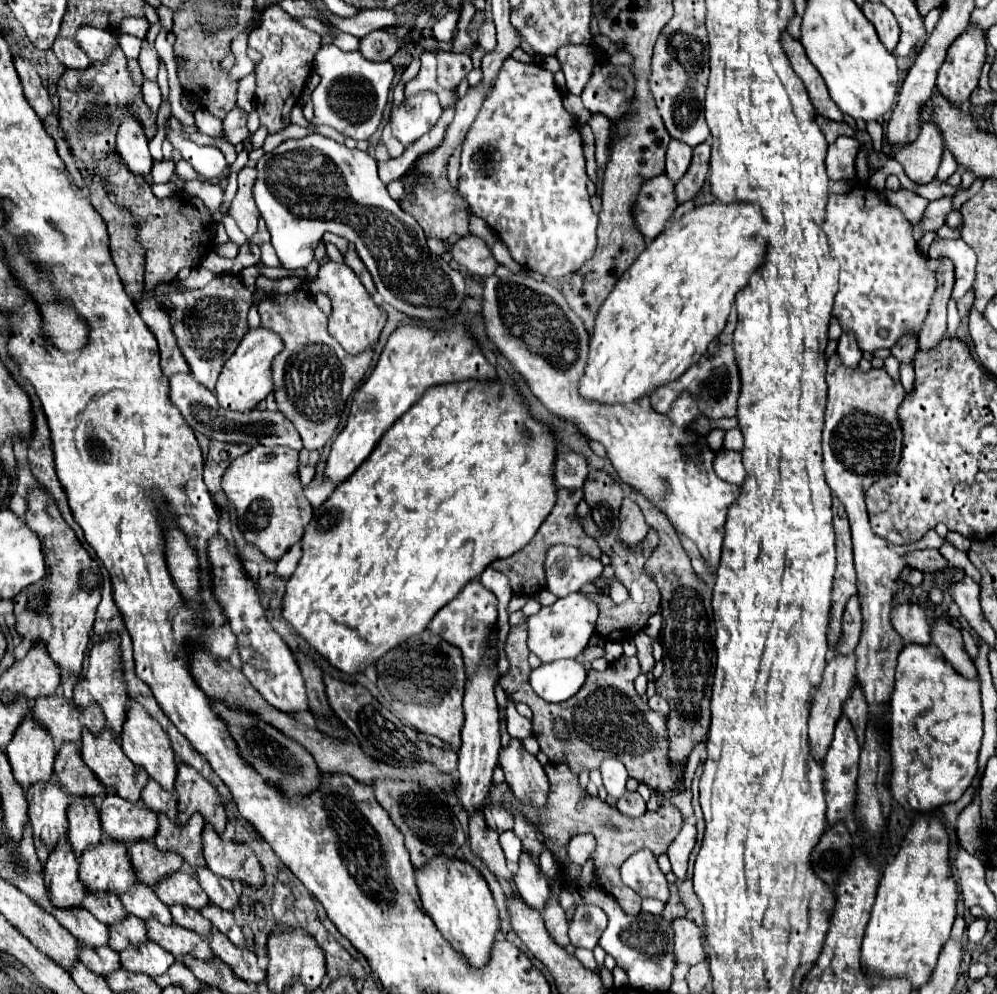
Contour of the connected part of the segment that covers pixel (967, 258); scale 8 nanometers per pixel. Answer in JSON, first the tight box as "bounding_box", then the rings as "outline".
{"bounding_box":[931,239,975,301],"outline":[[[935,239],[931,243],[933,255],[945,255],[955,265],[953,299],[959,301],[975,283],[975,253],[963,239]]]}

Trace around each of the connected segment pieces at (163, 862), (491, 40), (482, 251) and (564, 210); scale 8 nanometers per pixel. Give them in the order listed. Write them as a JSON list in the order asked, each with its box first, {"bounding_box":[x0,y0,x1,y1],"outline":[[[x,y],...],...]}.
[{"bounding_box":[129,841,183,887],"outline":[[[139,841],[129,845],[131,867],[139,883],[147,887],[155,887],[167,875],[179,871],[183,867],[183,859],[173,853],[163,853],[153,847],[153,841]]]},{"bounding_box":[477,23,495,53],"outline":[[[483,23],[483,25],[481,25],[477,45],[479,45],[479,49],[483,49],[485,53],[493,51],[493,47],[495,47],[495,25],[493,25],[493,23]]]},{"bounding_box":[447,235,497,277],"outline":[[[475,235],[461,237],[455,245],[449,245],[447,253],[451,253],[453,259],[459,263],[459,267],[471,275],[487,277],[495,273],[497,263],[489,247]]]},{"bounding_box":[459,57,597,277],"outline":[[[513,57],[503,61],[503,67],[499,69],[493,87],[489,89],[489,93],[483,99],[483,105],[473,121],[473,125],[467,131],[467,137],[463,141],[463,151],[461,151],[461,171],[459,171],[459,193],[467,199],[471,211],[481,217],[483,221],[487,221],[487,225],[499,235],[499,239],[505,243],[505,247],[509,249],[511,257],[523,265],[525,269],[533,271],[533,273],[541,273],[543,277],[565,277],[565,275],[573,275],[575,271],[579,271],[579,267],[591,259],[591,255],[595,253],[595,243],[597,243],[597,215],[591,209],[591,197],[587,191],[587,173],[585,173],[585,157],[583,157],[583,141],[579,135],[579,125],[577,121],[565,111],[563,107],[563,97],[557,91],[555,83],[553,83],[553,73],[539,67],[539,65],[527,65],[521,61],[515,61]]]}]

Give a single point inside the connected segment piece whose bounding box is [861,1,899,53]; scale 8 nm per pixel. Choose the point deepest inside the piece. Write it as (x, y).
(887, 29)

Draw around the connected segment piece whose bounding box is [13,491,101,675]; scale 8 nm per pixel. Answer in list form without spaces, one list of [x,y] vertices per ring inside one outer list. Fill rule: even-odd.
[[[45,491],[29,493],[29,509],[25,513],[25,523],[37,533],[41,549],[47,563],[47,575],[29,587],[25,587],[15,599],[15,629],[31,645],[45,645],[51,659],[63,673],[81,673],[81,663],[85,649],[89,645],[95,613],[101,603],[101,583],[99,583],[99,563],[89,557],[73,529],[65,523],[55,501]]]

